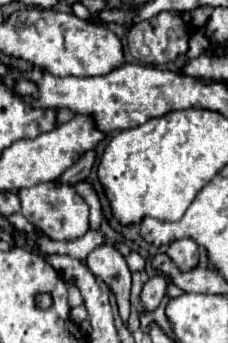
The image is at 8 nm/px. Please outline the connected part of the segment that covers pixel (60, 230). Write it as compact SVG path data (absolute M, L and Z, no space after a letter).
M49 181L19 191L21 213L47 237L55 241L73 241L89 231L89 205L77 195L75 187L61 181Z

